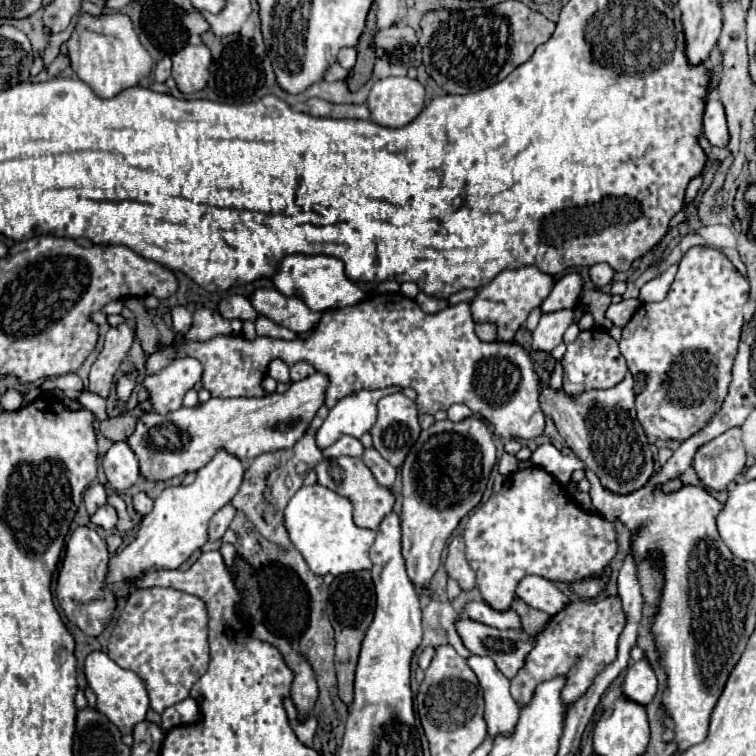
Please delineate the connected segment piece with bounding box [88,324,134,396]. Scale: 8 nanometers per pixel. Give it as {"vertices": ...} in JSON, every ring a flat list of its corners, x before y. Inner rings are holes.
{"vertices":[[118,324,106,332,104,348,90,368,88,392,106,396,110,388,114,388,118,368,130,350,132,338,134,338,134,330,130,330,126,324]]}

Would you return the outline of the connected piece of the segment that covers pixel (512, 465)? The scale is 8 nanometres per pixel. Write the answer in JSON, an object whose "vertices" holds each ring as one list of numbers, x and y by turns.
{"vertices":[[504,454,504,456,500,458,500,462,498,462,498,472,500,472,502,476,510,476,510,474,516,472,516,470,518,470,516,458,514,458,512,454]]}

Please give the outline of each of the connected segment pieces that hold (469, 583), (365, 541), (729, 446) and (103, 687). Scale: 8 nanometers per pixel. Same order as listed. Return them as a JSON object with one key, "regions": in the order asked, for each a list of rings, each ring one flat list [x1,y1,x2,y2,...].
{"regions":[[[456,536,450,542,448,558,444,562,444,568,446,568,448,576,454,578,462,590,472,590,476,586,476,574,464,558,464,540,462,540,462,536]],[[320,484,302,486,292,496,284,510,284,526,292,546,304,556,310,570,318,576,338,576,372,568,368,552,374,544,376,532,358,528,352,520,352,504]],[[730,428,716,436,694,456,694,470,710,490,724,490,742,472,746,464,746,450,742,442,742,428]],[[92,652,86,658,86,678,90,688,96,694,96,708,120,728,122,734,132,734,134,726,146,718,148,712,148,692,142,684,142,678,136,672,120,668,114,660,108,658,104,652]]]}

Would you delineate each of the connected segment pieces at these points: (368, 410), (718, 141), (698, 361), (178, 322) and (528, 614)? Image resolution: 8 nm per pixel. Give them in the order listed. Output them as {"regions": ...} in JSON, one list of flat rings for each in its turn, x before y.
{"regions":[[[397,386,382,390,360,390,342,398,328,414,324,424,316,432,316,444,320,450,334,444,342,434,360,438,366,434,376,420,376,402,386,396,400,392]],[[714,94,708,104,706,104,706,112,704,112,704,136,708,138,708,142,712,146,724,148,730,140,728,128,726,128,726,116,724,116,724,106,718,100,718,96]],[[692,246,680,260,678,274,668,296,662,302,642,304,630,322,622,328,620,352,626,358,630,372,634,376,640,372,648,376,646,388,636,396,638,422,642,424,646,436,684,442,700,428,704,428,718,412,732,378,730,370,744,326,742,308,748,302,748,294,748,280,736,272,734,264,720,250,710,246]],[[172,306,172,320,174,320,174,332,186,332,188,328,190,328,190,324,192,324,192,316,190,316,190,312,184,308,184,306]],[[516,598,512,602,512,610,520,616,520,622,522,622,522,628,528,632,528,634,538,634,542,632,542,628,546,628,550,616,546,612,540,612,540,610,534,610,530,608,524,600]]]}

